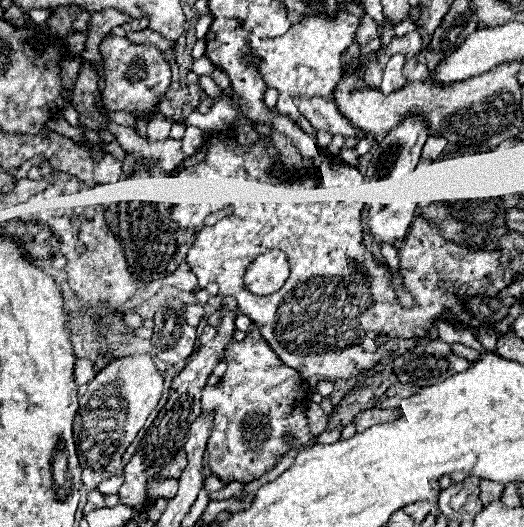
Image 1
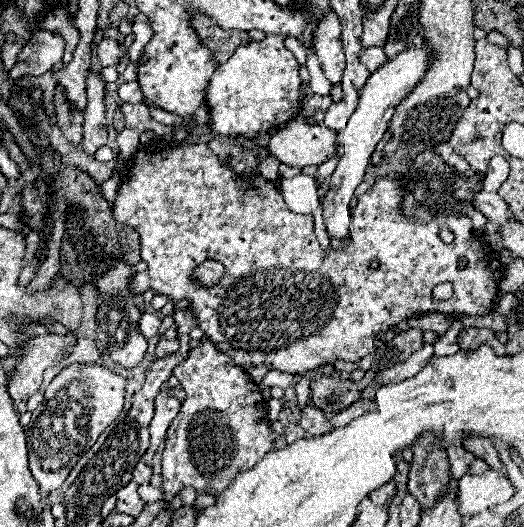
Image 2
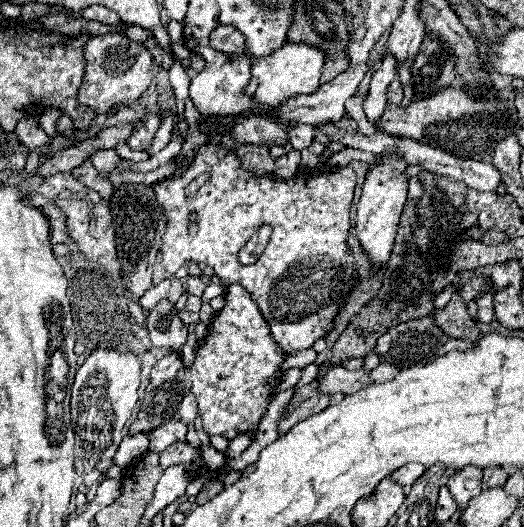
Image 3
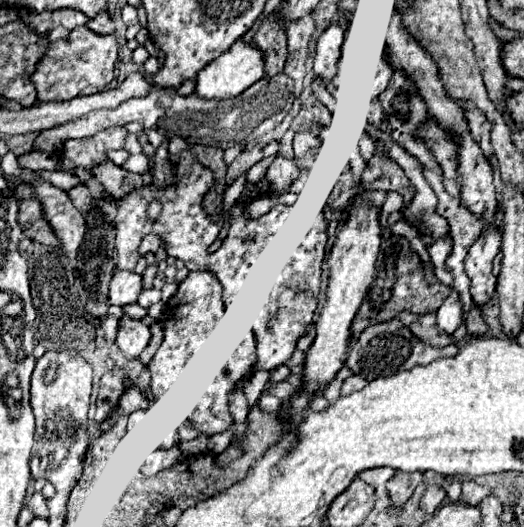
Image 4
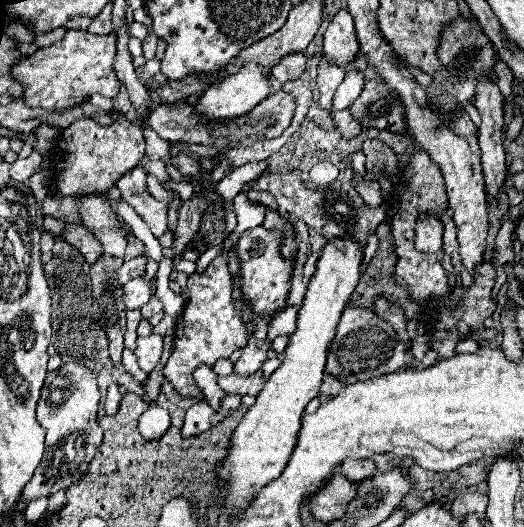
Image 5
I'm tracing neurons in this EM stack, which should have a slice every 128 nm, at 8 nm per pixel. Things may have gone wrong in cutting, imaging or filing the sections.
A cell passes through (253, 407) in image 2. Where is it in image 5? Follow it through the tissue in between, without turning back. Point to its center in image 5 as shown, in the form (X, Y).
(210, 329)

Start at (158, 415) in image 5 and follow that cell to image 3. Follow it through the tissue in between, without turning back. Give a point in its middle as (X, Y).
(175, 431)

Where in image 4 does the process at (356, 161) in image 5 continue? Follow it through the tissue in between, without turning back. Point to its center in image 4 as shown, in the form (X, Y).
(367, 149)

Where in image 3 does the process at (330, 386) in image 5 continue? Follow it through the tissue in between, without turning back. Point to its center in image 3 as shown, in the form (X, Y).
(385, 372)

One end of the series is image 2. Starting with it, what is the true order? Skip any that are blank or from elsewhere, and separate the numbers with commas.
2, 1, 3, 4, 5

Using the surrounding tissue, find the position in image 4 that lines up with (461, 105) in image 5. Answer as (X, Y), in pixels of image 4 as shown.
(472, 111)

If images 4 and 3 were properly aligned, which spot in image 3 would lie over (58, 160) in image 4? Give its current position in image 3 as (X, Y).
(99, 166)

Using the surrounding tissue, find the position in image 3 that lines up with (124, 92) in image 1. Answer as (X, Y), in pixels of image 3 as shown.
(105, 83)

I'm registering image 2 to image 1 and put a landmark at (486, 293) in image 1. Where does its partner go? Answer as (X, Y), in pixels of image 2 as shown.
(437, 274)

